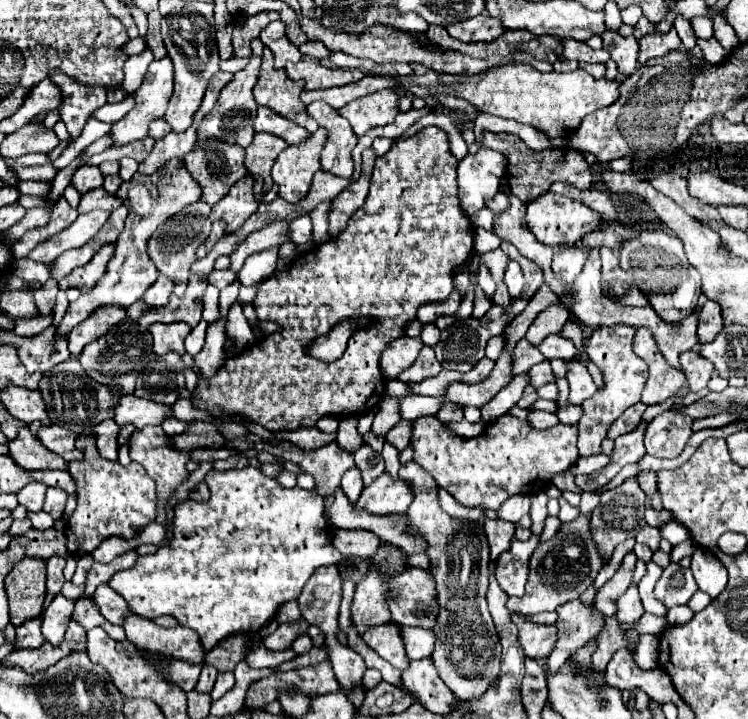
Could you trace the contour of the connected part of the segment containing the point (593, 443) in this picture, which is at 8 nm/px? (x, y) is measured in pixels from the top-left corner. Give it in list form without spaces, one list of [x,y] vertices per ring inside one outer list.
[[[619,324],[619,326],[595,328],[591,338],[587,340],[587,356],[603,372],[605,388],[599,390],[593,398],[583,402],[583,416],[577,426],[579,428],[577,448],[581,458],[601,454],[601,442],[605,440],[609,426],[641,398],[641,390],[647,380],[647,364],[633,352],[633,336],[635,336],[633,326]]]

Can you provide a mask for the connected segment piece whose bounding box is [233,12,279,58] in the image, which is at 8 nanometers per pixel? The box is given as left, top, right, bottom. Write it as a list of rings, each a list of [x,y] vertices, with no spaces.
[[[259,12],[243,22],[239,22],[233,30],[233,56],[251,56],[251,40],[259,36],[259,32],[273,20],[279,20],[277,12]]]

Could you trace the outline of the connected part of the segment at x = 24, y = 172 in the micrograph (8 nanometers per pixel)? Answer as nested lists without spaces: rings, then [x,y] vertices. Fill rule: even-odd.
[[[51,162],[41,164],[41,166],[15,166],[13,170],[15,170],[15,174],[19,174],[21,181],[51,182],[57,174],[57,170],[53,168]]]

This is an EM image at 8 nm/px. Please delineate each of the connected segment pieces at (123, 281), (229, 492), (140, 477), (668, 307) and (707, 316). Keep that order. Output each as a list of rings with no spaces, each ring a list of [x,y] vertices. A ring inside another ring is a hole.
[[[183,160],[169,162],[167,166],[163,166],[163,170],[157,170],[149,178],[135,174],[135,178],[131,180],[131,186],[129,186],[129,182],[123,182],[119,186],[117,196],[127,206],[129,216],[125,220],[123,232],[117,238],[115,256],[111,258],[111,262],[107,266],[107,274],[97,282],[97,286],[87,296],[79,296],[79,300],[69,304],[69,310],[57,328],[57,336],[67,336],[79,322],[83,322],[83,318],[87,318],[87,314],[91,314],[91,310],[95,310],[95,306],[129,308],[133,302],[143,298],[143,294],[147,292],[147,286],[151,286],[151,282],[155,282],[155,278],[159,276],[155,264],[149,260],[147,240],[151,238],[151,234],[157,230],[159,224],[163,224],[167,218],[177,214],[183,206],[193,204],[195,200],[201,198],[201,190],[197,186],[197,182],[191,178],[189,170],[185,170],[185,168],[187,166]]]
[[[251,466],[227,472],[211,470],[207,486],[211,490],[207,502],[187,500],[177,504],[171,544],[159,548],[157,554],[139,556],[133,568],[115,574],[109,584],[129,602],[135,614],[149,620],[171,614],[181,626],[199,632],[203,648],[209,652],[229,634],[259,632],[265,624],[273,622],[285,602],[297,600],[301,588],[319,566],[337,564],[343,556],[331,544],[325,502],[315,490],[283,488],[275,478]]]
[[[91,434],[77,438],[77,448],[83,452],[83,460],[69,462],[69,474],[77,484],[77,508],[67,520],[67,550],[73,556],[91,554],[103,540],[111,536],[135,538],[137,530],[147,526],[157,518],[157,492],[155,480],[139,464],[121,466],[117,462],[101,458],[95,448],[95,438]]]
[[[641,230],[639,238],[623,244],[619,260],[621,268],[631,274],[639,290],[647,294],[649,304],[655,308],[663,322],[677,324],[695,312],[699,296],[703,294],[701,278],[699,272],[689,266],[683,252],[683,242],[679,242],[677,236],[667,234],[663,230]]]
[[[703,300],[701,312],[699,312],[699,328],[697,336],[699,342],[713,342],[713,338],[723,330],[723,318],[719,304],[713,300]]]

